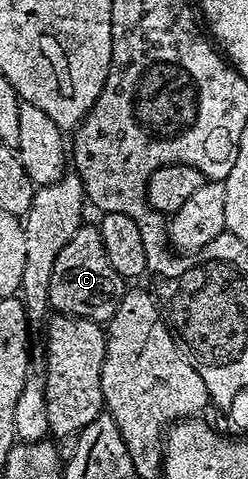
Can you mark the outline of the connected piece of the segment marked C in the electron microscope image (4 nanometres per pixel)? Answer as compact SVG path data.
M97 226L79 227L72 241L68 241L68 245L64 245L56 257L56 265L50 274L50 307L65 317L90 319L96 325L106 325L116 313L127 290L120 273L116 273L116 269L112 269L112 261L108 261Z

